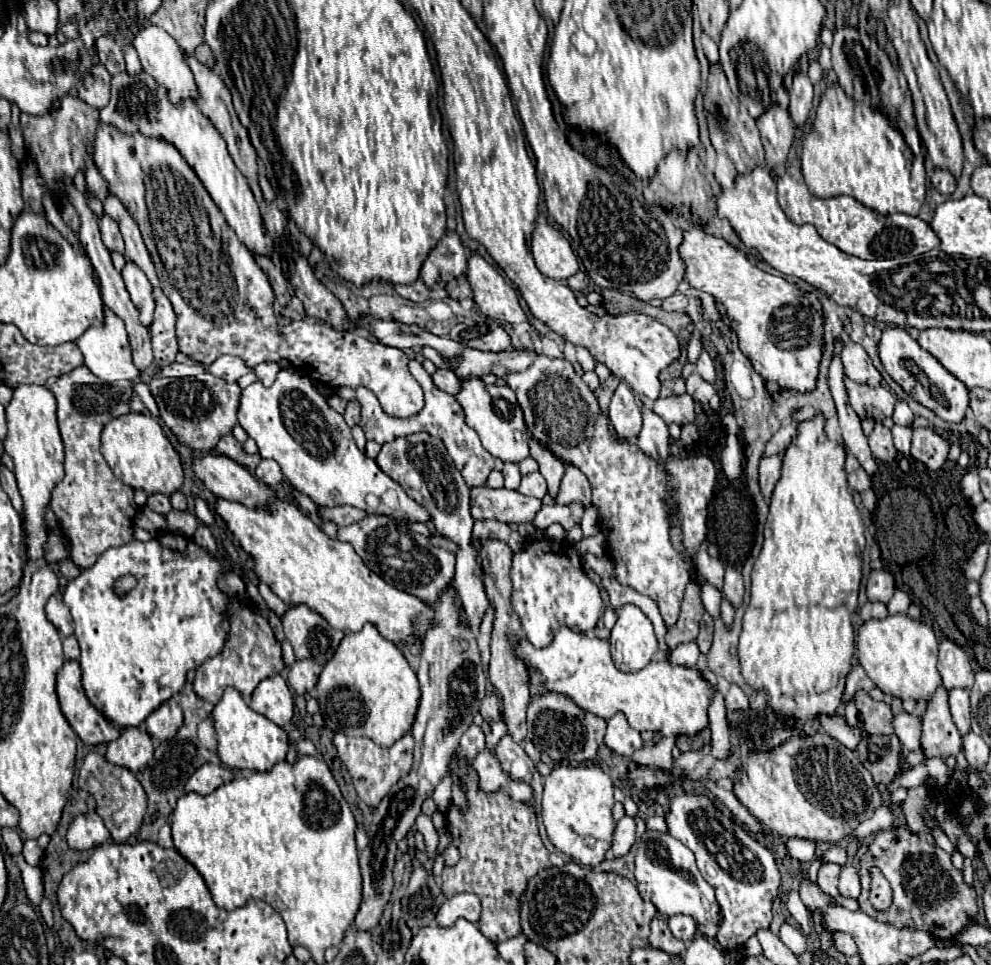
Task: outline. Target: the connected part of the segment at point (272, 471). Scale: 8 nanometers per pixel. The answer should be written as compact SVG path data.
M263 459L263 461L257 465L255 475L257 475L259 481L263 481L263 483L269 485L269 487L275 487L275 485L279 485L279 483L283 481L281 467L279 467L275 461L267 461L267 459Z

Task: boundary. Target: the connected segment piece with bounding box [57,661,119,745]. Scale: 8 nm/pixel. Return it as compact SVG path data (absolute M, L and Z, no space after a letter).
M65 661L59 669L57 697L65 719L85 745L109 743L119 737L119 729L113 727L85 697L81 687L81 665L77 661Z

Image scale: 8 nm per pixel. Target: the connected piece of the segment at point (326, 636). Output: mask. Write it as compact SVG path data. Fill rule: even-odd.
M295 605L281 617L285 637L291 641L297 659L313 659L325 665L343 639L343 631L333 629L317 611Z

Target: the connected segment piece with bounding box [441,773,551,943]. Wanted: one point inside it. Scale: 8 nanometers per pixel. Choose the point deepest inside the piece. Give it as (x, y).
(500, 847)

